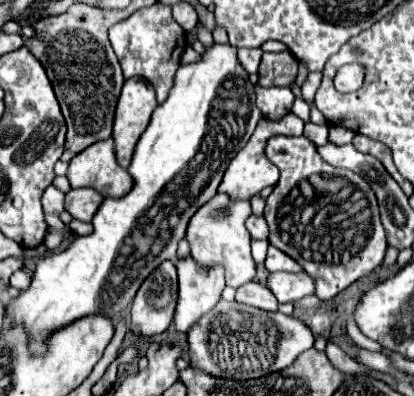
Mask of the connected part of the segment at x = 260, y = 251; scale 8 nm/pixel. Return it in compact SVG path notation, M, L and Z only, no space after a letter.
M252 240L252 256L254 256L256 264L264 262L266 250L268 250L268 240Z

